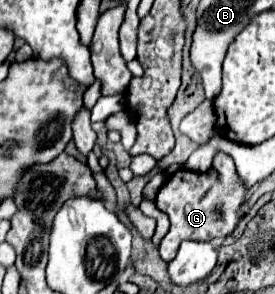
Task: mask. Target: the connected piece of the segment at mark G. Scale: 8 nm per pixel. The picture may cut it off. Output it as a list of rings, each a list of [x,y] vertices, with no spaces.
[[[213,164],[213,168],[219,172],[219,176],[213,176],[207,172],[199,174],[199,172],[181,168],[175,174],[171,174],[169,180],[159,188],[155,204],[171,218],[169,234],[159,244],[159,252],[165,262],[175,258],[177,248],[183,240],[209,242],[213,238],[225,238],[235,230],[241,218],[237,210],[243,204],[245,188],[237,178],[235,168],[227,168],[227,164]]]

